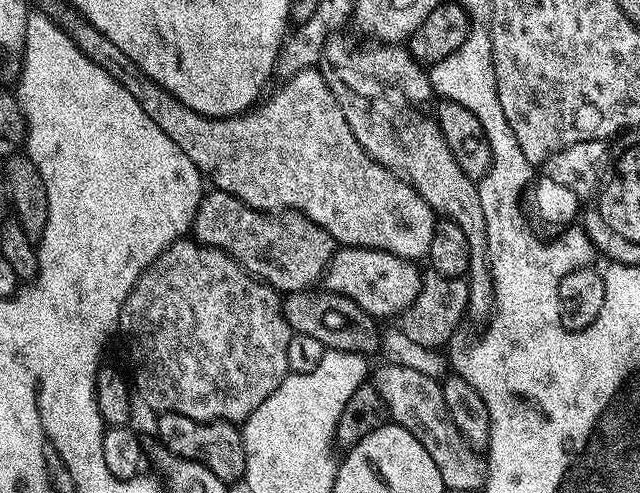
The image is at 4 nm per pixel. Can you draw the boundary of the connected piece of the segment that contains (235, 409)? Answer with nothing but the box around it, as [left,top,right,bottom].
[119,237,294,423]

